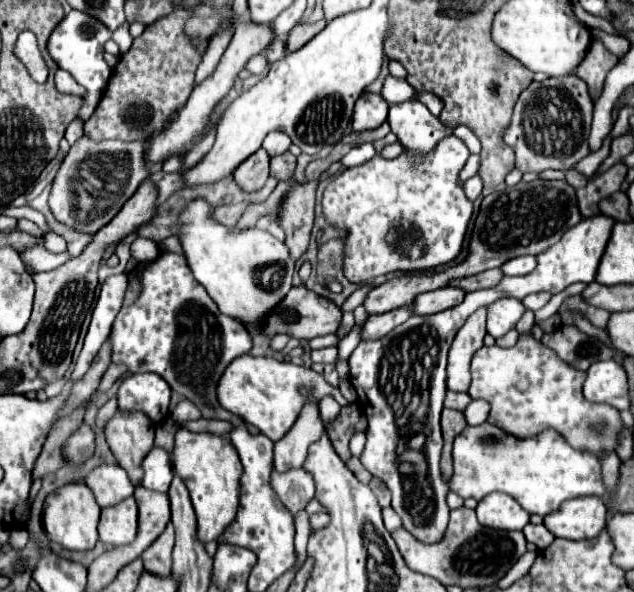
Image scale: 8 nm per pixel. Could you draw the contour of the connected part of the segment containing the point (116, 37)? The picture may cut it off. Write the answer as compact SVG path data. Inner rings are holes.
M124 22L124 24L122 24L118 30L114 30L114 34L112 34L112 40L120 46L120 54L124 54L124 52L132 46L132 40L134 40L134 38L130 36L130 32L128 32L128 26L130 26L130 24Z

